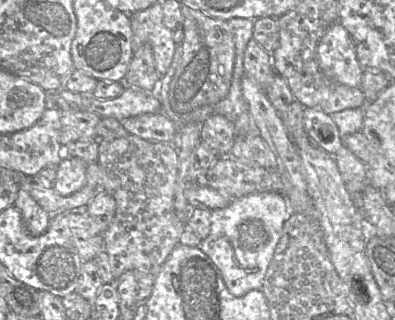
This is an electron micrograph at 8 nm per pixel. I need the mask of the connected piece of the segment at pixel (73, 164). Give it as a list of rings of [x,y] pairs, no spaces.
[[[64,157],[56,167],[54,191],[61,196],[68,196],[85,186],[86,165],[81,159]]]

